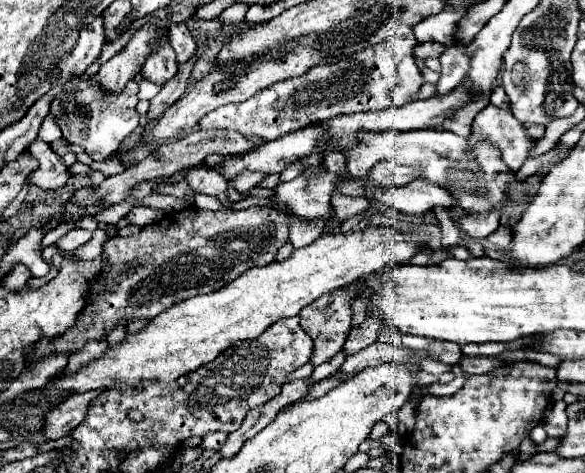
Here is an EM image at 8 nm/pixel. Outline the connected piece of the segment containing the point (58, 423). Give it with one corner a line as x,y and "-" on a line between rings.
94,389
94,391
86,391
86,393
72,393
62,403
58,403
46,415
48,439
60,439
68,431
72,431
76,425
80,425
86,417
90,401
96,399
100,393
102,393
102,389

